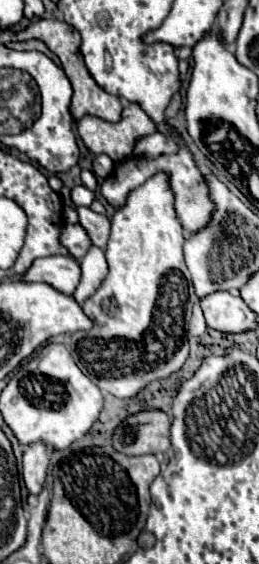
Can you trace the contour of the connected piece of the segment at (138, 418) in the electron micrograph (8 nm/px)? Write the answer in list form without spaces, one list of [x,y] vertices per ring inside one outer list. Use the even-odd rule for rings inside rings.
[[[161,409],[139,411],[119,425],[113,433],[113,447],[125,455],[165,453],[169,443],[169,417]]]

